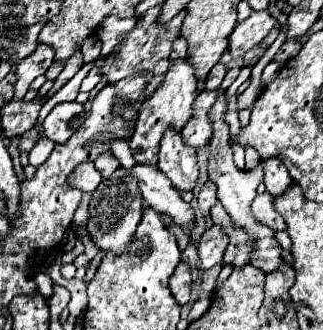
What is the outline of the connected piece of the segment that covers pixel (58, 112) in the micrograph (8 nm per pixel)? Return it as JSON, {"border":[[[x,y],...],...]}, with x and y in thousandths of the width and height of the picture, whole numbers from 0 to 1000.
{"border":[[[192,309],[161,327],[130,388],[136,388],[142,418],[155,418],[173,436],[198,436],[241,394],[241,382],[254,382],[260,358],[266,358],[266,333],[254,315]]]}

